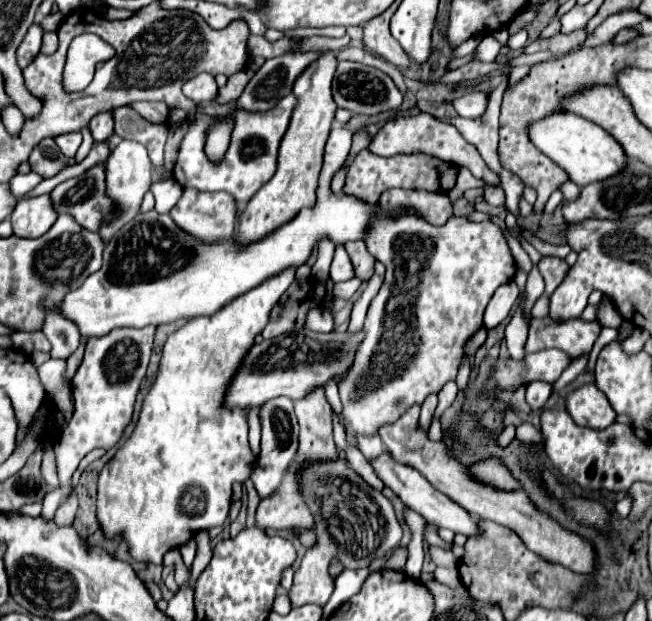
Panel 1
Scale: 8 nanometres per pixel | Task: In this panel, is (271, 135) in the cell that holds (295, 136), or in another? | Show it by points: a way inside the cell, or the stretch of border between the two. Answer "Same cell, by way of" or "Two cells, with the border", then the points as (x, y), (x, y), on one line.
Two cells, with the border (243, 208), (270, 181), (276, 172), (280, 143), (282, 142), (282, 137), (286, 134), (292, 111), (296, 104), (296, 96), (292, 92)

